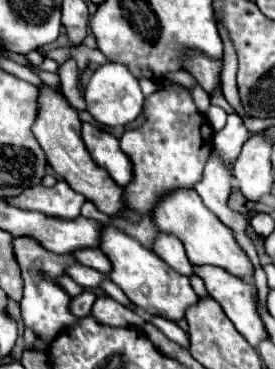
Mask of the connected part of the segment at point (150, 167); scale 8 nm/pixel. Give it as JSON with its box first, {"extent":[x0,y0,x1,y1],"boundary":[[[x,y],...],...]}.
{"extent":[110,88,214,250],"boundary":[[[160,88],[144,100],[146,122],[136,130],[126,130],[120,138],[122,150],[134,160],[134,180],[124,188],[124,208],[140,216],[138,222],[122,220],[120,216],[110,216],[114,228],[126,236],[140,242],[144,248],[152,250],[158,236],[156,224],[152,224],[154,208],[164,196],[180,188],[194,188],[202,180],[202,172],[208,160],[210,150],[214,148],[212,136],[214,130],[206,116],[202,116],[190,92],[186,88]]]}

